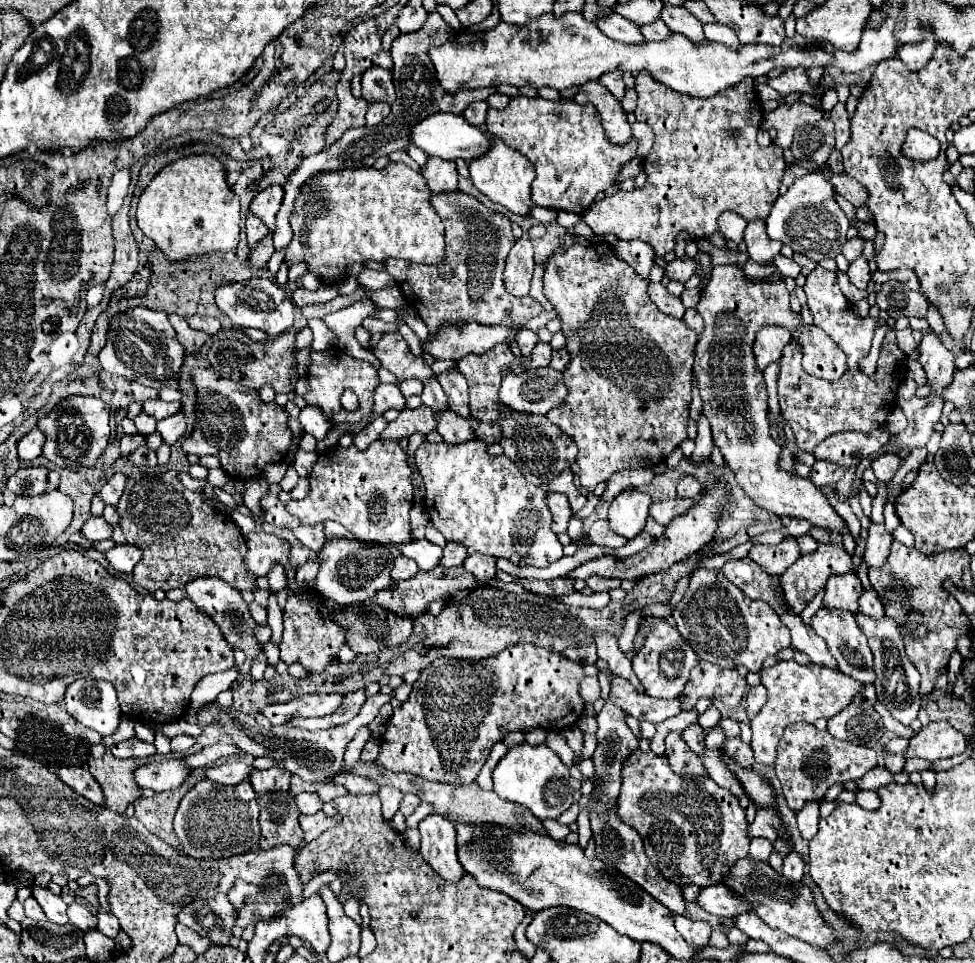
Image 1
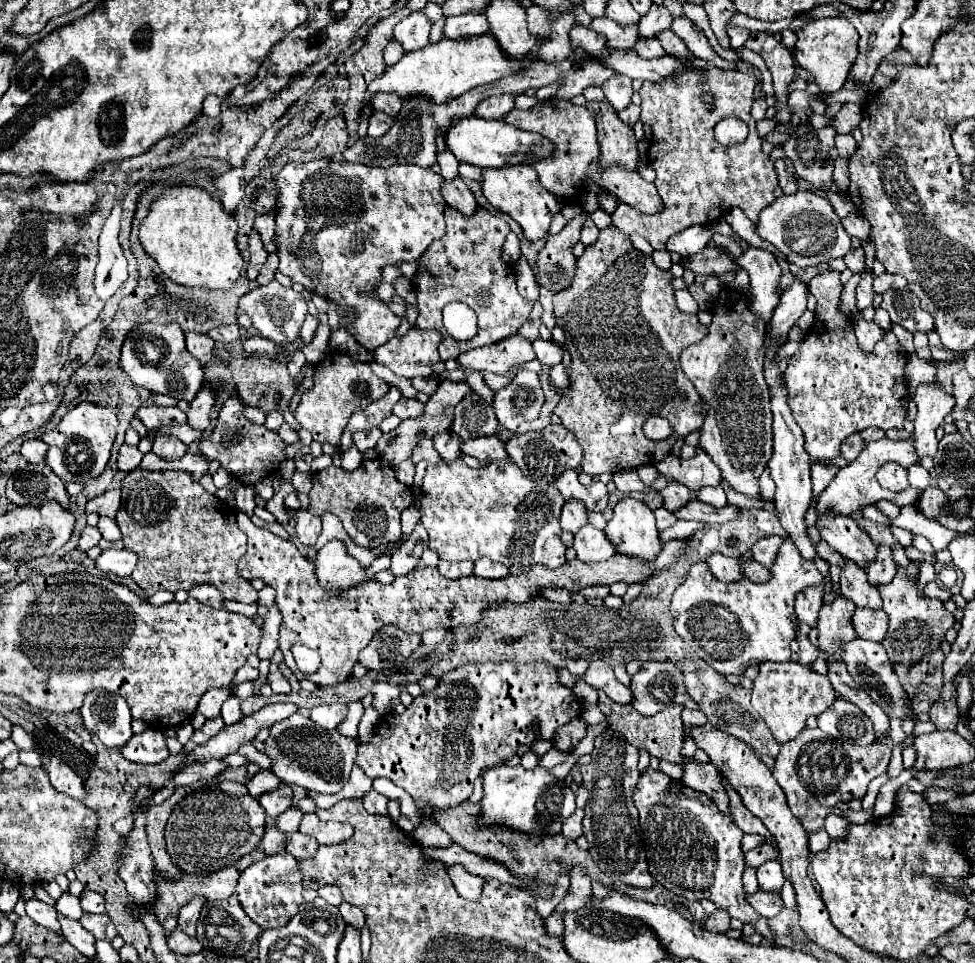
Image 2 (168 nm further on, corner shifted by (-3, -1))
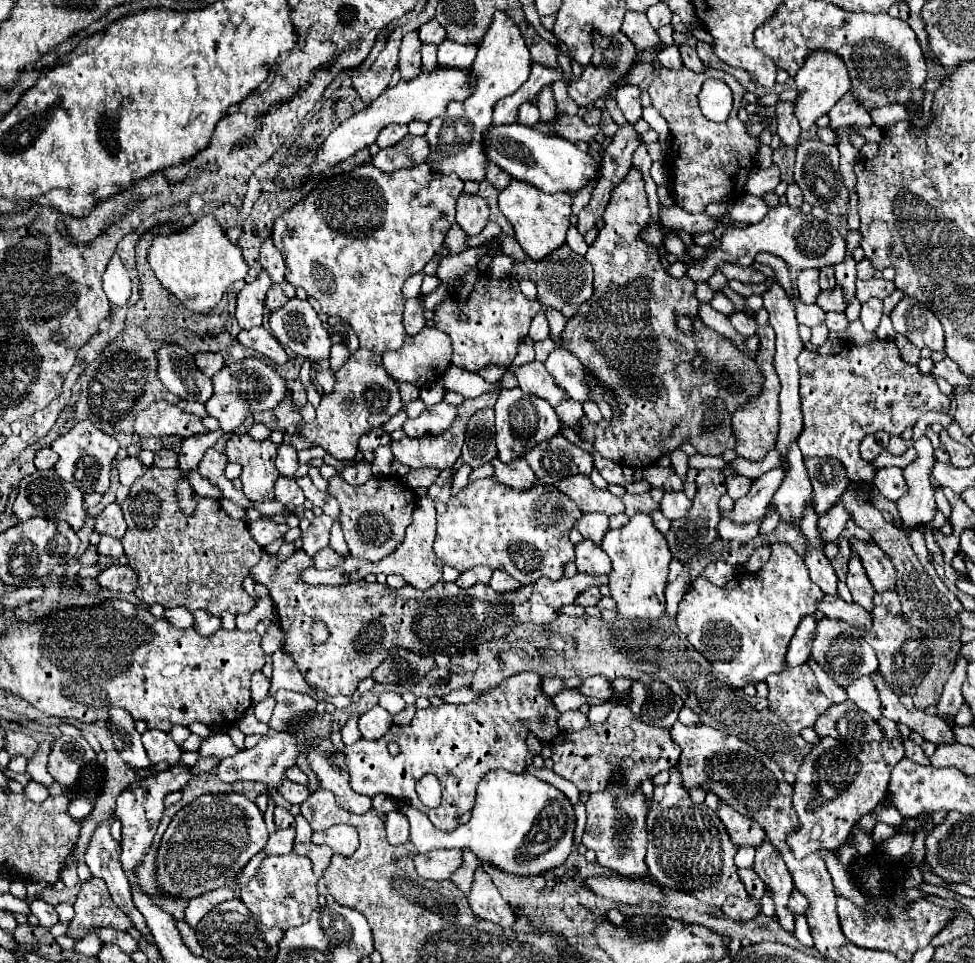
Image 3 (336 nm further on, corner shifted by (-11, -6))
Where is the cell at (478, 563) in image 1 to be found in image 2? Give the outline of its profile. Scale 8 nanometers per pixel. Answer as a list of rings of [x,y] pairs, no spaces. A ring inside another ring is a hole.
[[[481,558],[481,560],[475,562],[473,574],[479,576],[479,578],[503,578],[503,576],[509,574],[509,570],[499,562],[493,562],[489,558]]]

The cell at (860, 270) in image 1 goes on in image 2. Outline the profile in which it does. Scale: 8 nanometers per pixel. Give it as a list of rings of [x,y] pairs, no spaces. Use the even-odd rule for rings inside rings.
[[[865,270],[861,272],[861,282],[857,286],[857,308],[869,308],[873,306],[873,272]]]

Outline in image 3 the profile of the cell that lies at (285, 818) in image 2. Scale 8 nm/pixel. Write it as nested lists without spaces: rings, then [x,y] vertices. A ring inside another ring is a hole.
[[[277,829],[275,833],[269,835],[269,841],[267,841],[263,853],[265,855],[289,853],[289,851],[293,851],[293,841],[295,841],[295,829]]]

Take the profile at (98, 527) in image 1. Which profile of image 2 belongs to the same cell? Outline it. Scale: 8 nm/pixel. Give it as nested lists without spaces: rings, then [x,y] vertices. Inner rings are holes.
[[[87,526],[87,528],[83,530],[83,534],[81,534],[81,540],[79,540],[79,546],[77,546],[77,548],[83,550],[83,552],[87,552],[89,548],[97,546],[99,540],[101,540],[99,528],[97,528],[97,526]]]

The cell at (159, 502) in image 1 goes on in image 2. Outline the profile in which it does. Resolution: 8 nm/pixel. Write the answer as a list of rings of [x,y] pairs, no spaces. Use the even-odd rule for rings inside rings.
[[[135,468],[123,478],[123,496],[121,508],[117,512],[117,524],[123,534],[125,548],[139,556],[139,562],[131,574],[131,578],[145,590],[147,596],[153,596],[159,590],[191,590],[195,584],[213,584],[223,592],[227,600],[257,604],[257,590],[249,580],[237,574],[237,562],[247,550],[247,536],[237,526],[235,510],[209,494],[197,480],[193,480],[191,472],[181,470],[143,470]]]

